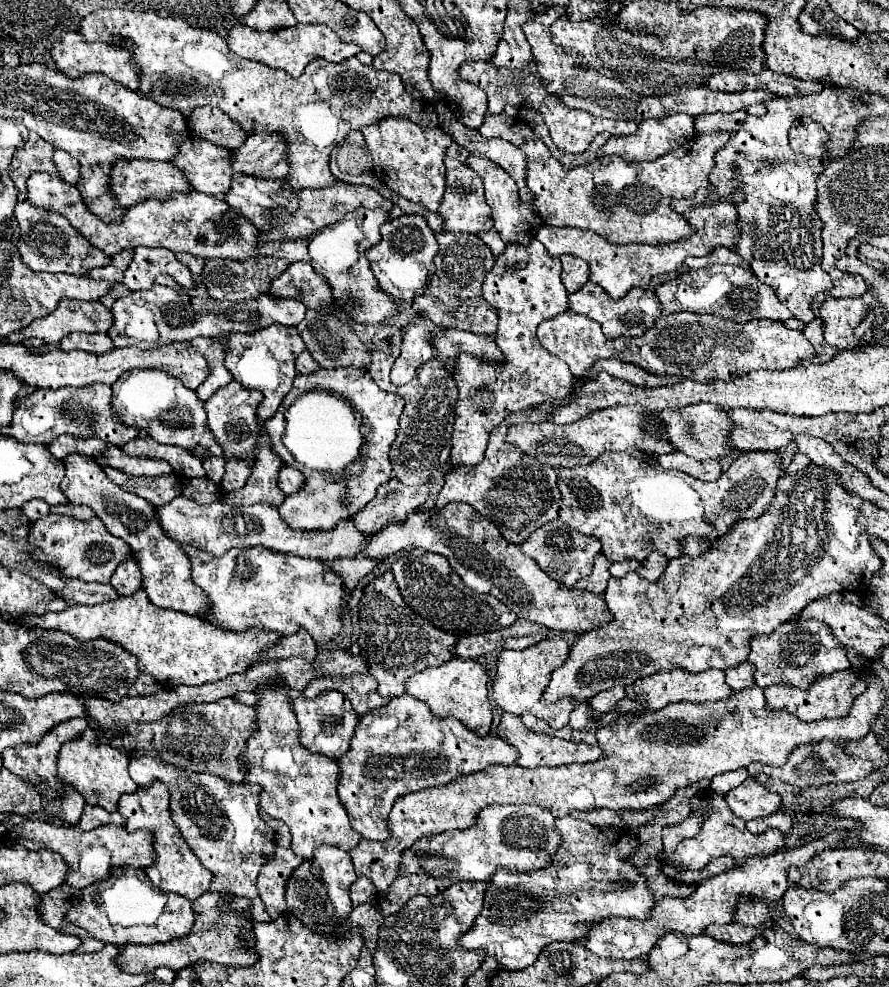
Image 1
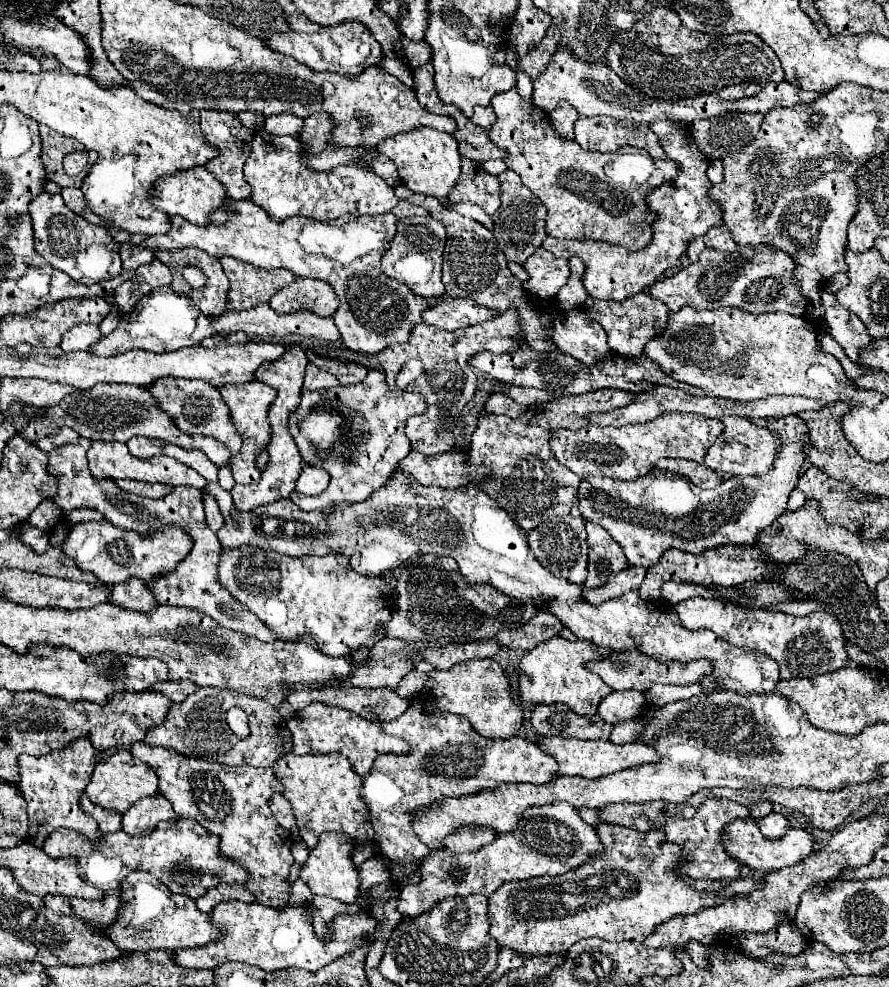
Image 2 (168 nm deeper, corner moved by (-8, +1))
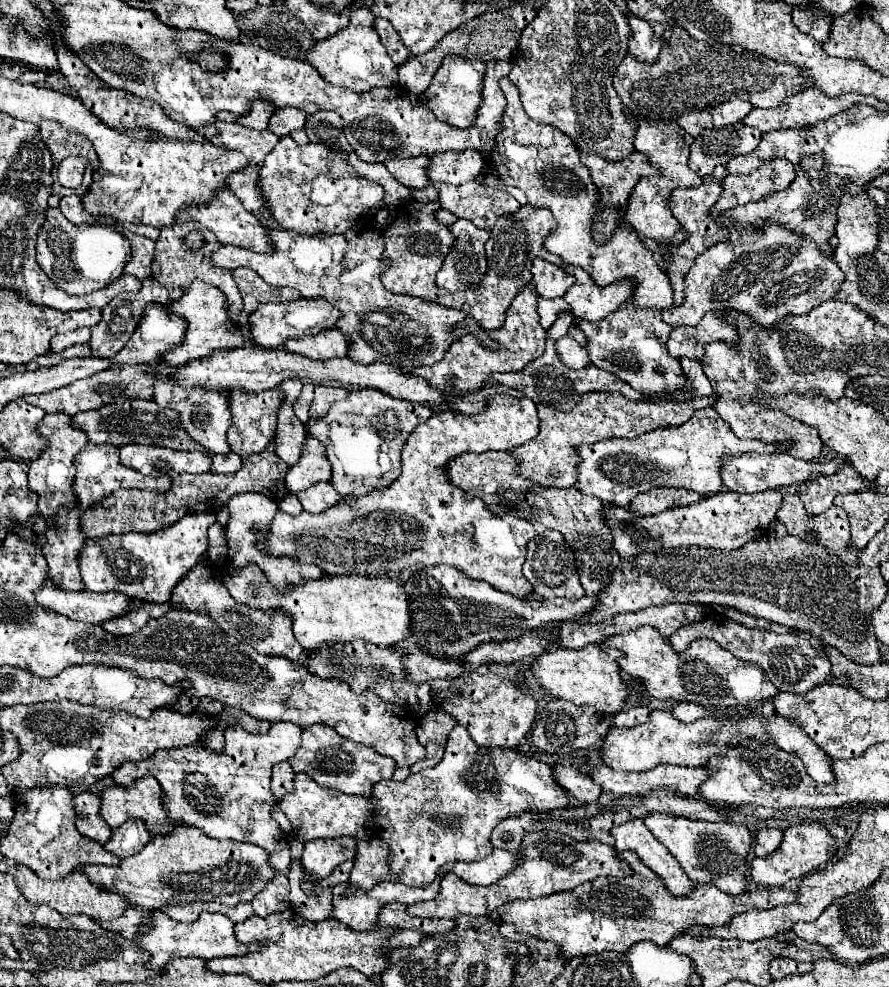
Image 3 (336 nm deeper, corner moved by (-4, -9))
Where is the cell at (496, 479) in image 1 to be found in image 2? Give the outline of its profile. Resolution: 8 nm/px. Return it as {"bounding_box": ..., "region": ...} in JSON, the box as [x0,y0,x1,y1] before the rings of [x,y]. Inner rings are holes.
{"bounding_box":[468,388,634,532],"region":[[[602,388],[580,396],[554,398],[554,402],[530,408],[516,420],[492,414],[480,416],[468,452],[474,466],[486,466],[492,470],[492,476],[486,478],[480,488],[490,494],[490,498],[498,498],[500,508],[512,514],[518,526],[526,532],[534,530],[544,520],[566,516],[576,502],[580,478],[554,458],[554,452],[550,450],[552,430],[580,428],[582,424],[588,424],[586,418],[590,418],[590,414],[610,412],[628,406],[630,402],[634,402],[634,394],[616,388]]]}

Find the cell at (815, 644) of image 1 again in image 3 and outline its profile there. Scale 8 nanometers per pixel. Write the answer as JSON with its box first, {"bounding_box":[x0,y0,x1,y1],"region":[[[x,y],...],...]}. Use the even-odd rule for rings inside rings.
{"bounding_box":[670,614,832,694],"region":[[[710,614],[700,622],[678,628],[678,632],[674,632],[674,636],[670,636],[670,644],[676,652],[684,652],[688,648],[688,644],[698,638],[710,638],[710,640],[718,642],[722,648],[726,648],[728,652],[732,652],[736,658],[758,664],[780,692],[804,694],[806,690],[810,690],[818,684],[824,684],[832,674],[832,664],[824,652],[824,646],[808,632],[792,630],[788,634],[774,634],[768,630],[752,630],[752,628],[746,628],[746,626],[734,622],[728,616]]]}

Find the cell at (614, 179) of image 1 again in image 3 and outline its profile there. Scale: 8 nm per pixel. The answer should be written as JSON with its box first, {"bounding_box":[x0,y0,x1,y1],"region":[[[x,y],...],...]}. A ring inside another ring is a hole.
{"bounding_box":[492,78,672,310],"region":[[[510,78],[500,80],[500,88],[506,96],[506,108],[502,114],[502,130],[496,136],[496,146],[492,150],[492,164],[506,184],[520,188],[528,202],[538,208],[548,208],[554,214],[556,228],[544,240],[544,248],[560,256],[566,264],[582,266],[596,284],[606,286],[622,278],[636,278],[640,284],[634,290],[634,304],[640,308],[664,310],[672,304],[672,284],[668,275],[654,261],[653,253],[644,248],[642,240],[636,236],[632,226],[620,214],[618,228],[606,244],[598,244],[592,236],[594,216],[600,208],[600,192],[592,182],[590,170],[580,162],[576,144],[552,124],[534,122],[520,104],[518,88]]]}

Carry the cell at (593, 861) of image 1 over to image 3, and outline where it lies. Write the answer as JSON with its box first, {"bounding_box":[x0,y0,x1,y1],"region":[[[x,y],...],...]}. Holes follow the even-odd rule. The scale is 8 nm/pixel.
{"bounding_box":[490,852,796,958],"region":[[[618,852],[618,858],[628,862],[632,868],[632,876],[624,876],[624,878],[610,878],[610,876],[598,876],[598,884],[586,882],[576,886],[570,892],[556,892],[550,896],[542,896],[542,898],[532,898],[532,900],[510,900],[506,904],[502,904],[500,908],[496,908],[490,918],[492,922],[496,922],[498,926],[502,924],[514,924],[516,930],[520,934],[528,934],[530,938],[548,942],[552,940],[558,950],[560,956],[574,958],[574,956],[584,956],[584,954],[592,954],[592,952],[604,952],[604,950],[614,950],[614,952],[626,952],[632,944],[642,942],[642,940],[650,940],[658,946],[666,946],[674,936],[686,932],[692,924],[700,924],[700,926],[722,926],[726,924],[726,920],[730,920],[734,914],[746,912],[750,908],[774,908],[780,904],[790,904],[796,900],[796,894],[784,888],[754,888],[750,892],[744,892],[740,896],[730,896],[722,890],[718,890],[714,884],[696,884],[694,890],[690,890],[690,894],[686,896],[674,896],[668,892],[668,888],[662,884],[660,876],[656,876],[656,872],[650,872],[650,868],[636,856],[636,852]]]}

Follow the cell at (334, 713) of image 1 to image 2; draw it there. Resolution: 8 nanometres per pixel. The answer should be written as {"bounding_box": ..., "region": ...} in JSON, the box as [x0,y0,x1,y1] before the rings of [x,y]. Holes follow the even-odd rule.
{"bounding_box":[288,702,410,776],"region":[[[312,702],[310,706],[306,706],[302,712],[298,712],[296,716],[290,718],[288,722],[288,730],[292,734],[292,752],[294,754],[342,754],[350,760],[352,768],[356,774],[364,776],[368,774],[368,770],[372,768],[376,756],[380,754],[398,754],[398,756],[406,756],[410,754],[410,744],[402,738],[384,734],[382,728],[378,724],[372,722],[364,722],[364,718],[358,718],[358,714],[336,708],[336,706],[326,706],[326,704],[318,704]]]}

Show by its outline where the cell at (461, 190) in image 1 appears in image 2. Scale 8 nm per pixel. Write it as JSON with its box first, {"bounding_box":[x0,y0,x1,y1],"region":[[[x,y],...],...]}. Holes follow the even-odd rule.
{"bounding_box":[448,158,500,216],"region":[[[462,158],[462,172],[456,186],[448,194],[450,202],[474,202],[492,216],[500,208],[500,184],[496,176],[490,176],[482,166]]]}

